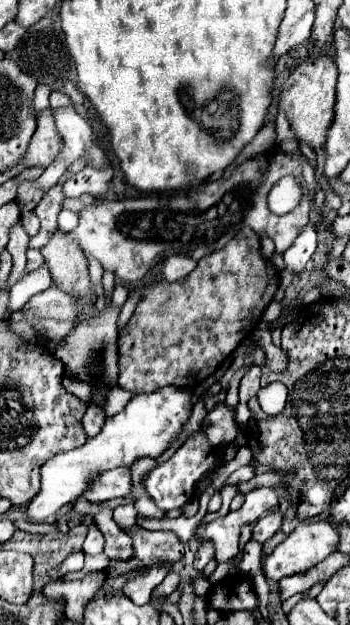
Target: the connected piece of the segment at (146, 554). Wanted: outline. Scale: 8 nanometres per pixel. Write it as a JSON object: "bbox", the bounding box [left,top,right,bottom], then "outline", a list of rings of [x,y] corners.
{"bbox":[107,526,183,577],"outline":[[[139,526],[127,530],[133,538],[135,556],[129,561],[117,561],[107,573],[115,577],[139,566],[151,566],[155,562],[177,562],[183,558],[183,544],[169,532],[151,532]]]}

